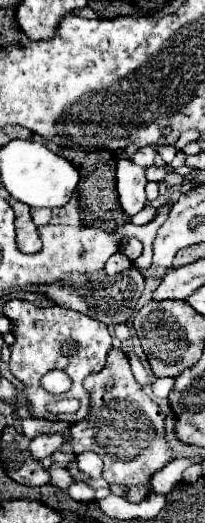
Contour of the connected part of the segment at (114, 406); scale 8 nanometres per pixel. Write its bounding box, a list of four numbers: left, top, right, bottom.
[71,350,171,502]

